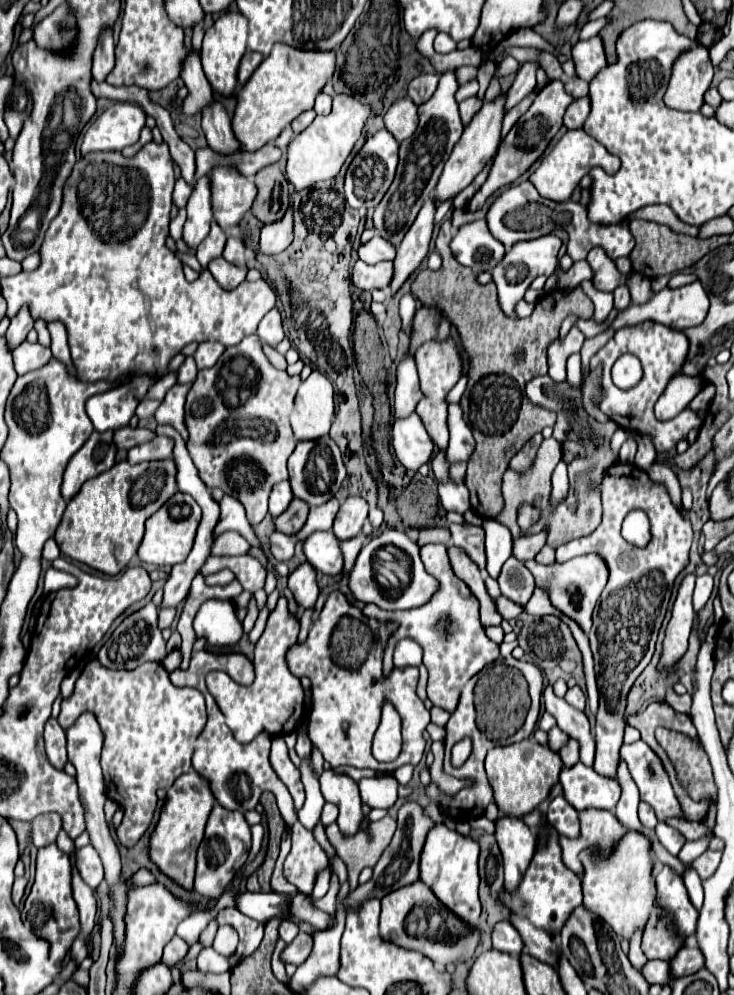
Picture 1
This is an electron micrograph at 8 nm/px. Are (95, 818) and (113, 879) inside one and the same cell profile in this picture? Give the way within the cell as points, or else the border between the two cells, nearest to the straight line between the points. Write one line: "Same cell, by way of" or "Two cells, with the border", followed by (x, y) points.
Same cell, by way of (108, 848)

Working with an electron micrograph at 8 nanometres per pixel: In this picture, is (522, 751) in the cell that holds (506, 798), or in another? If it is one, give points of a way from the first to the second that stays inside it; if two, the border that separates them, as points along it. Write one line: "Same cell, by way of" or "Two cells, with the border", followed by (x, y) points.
Same cell, by way of (510, 775)

